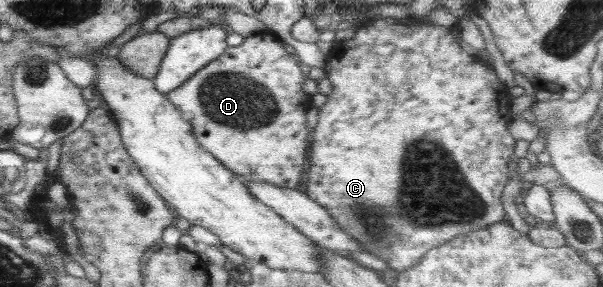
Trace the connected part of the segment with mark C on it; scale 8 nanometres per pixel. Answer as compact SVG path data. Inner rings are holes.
M388 17L386 20L378 18L376 22L370 22L366 26L361 25L352 39L336 42L327 54L324 70L332 84L332 91L327 95L326 103L318 110L318 125L314 130L313 142L310 144L308 154L310 167L308 167L306 189L303 189L314 202L319 202L320 206L334 217L334 221L340 225L340 228L352 239L358 241L366 252L376 254L387 263L388 268L403 271L418 264L431 248L436 248L456 236L474 232L507 219L500 197L503 195L504 186L512 176L511 158L515 139L508 130L509 123L513 119L508 112L513 96L508 92L508 86L498 79L492 66L486 64L480 56L470 55L460 47L458 33L454 34L446 27L425 24L415 19L398 21ZM430 226L436 228L434 246L408 246L408 240L410 244L416 244L414 240L422 240L414 236L422 236L420 232L424 232L424 228L430 228Z

